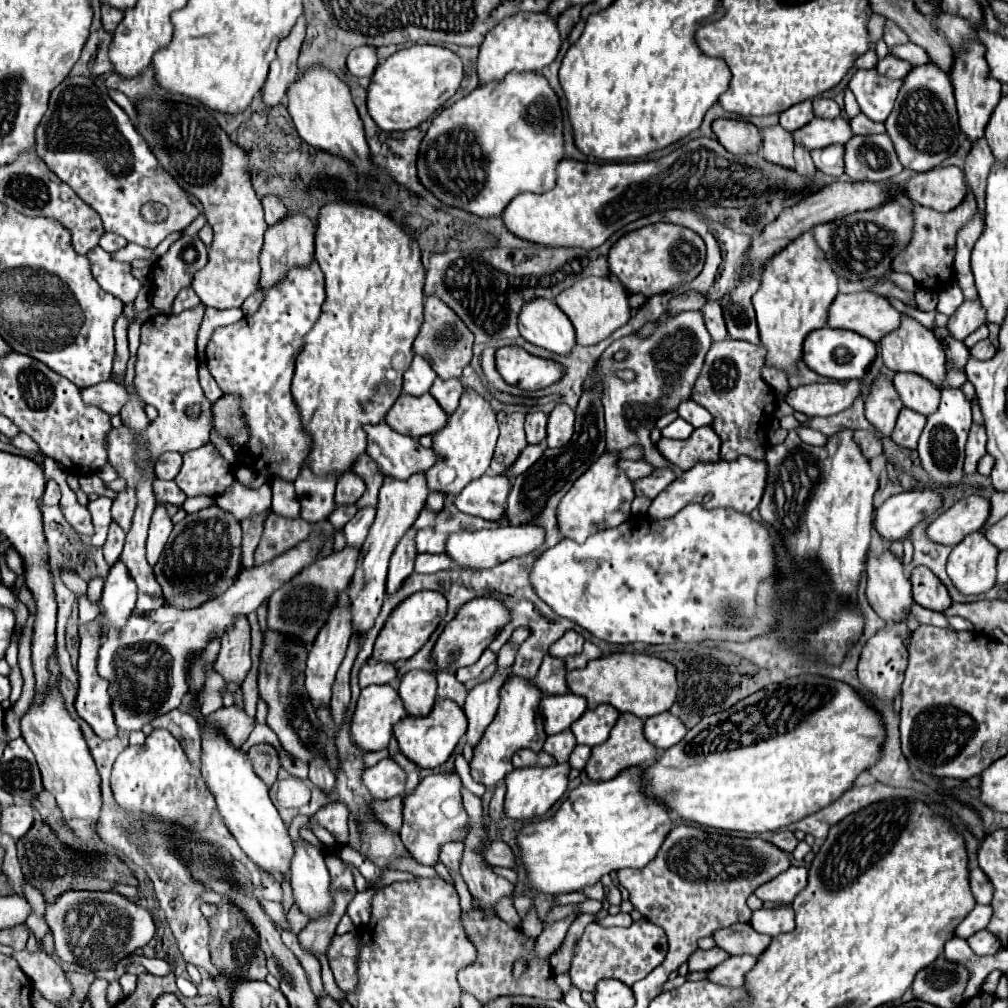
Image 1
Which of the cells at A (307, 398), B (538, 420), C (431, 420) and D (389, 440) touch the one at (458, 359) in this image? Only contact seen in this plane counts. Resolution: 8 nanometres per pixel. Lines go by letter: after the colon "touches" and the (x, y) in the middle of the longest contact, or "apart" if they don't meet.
A: touches (420, 326)
B: apart
C: apart
D: apart

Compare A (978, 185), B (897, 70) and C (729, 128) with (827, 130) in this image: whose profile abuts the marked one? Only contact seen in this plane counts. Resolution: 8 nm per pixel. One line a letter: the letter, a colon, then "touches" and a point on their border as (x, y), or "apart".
A: apart
B: apart
C: apart

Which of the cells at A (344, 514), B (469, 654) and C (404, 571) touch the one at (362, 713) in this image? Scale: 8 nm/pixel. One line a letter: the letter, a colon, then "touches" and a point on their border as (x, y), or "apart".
A: apart
B: apart
C: apart

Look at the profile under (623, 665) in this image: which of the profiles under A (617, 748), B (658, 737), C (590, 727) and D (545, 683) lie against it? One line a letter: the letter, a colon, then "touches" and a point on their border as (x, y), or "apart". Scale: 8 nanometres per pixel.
A: touches (633, 714)
B: touches (656, 714)
C: touches (607, 704)
D: touches (566, 681)

